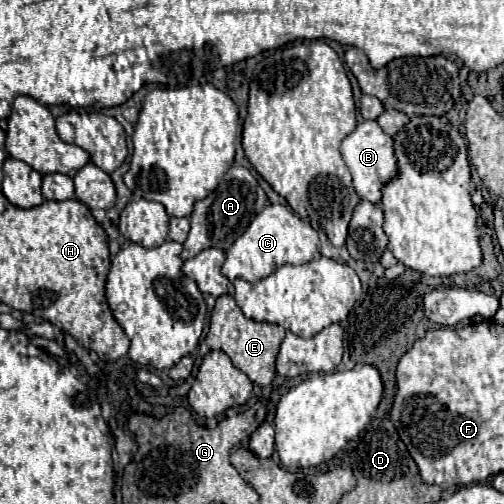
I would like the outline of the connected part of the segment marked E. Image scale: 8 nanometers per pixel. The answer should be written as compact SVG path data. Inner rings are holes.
M223 294L217 298L217 304L211 312L211 326L205 336L205 342L210 349L223 350L231 358L231 362L251 378L251 382L267 386L275 378L275 358L285 334L285 329L277 324L245 318L235 298L231 294Z

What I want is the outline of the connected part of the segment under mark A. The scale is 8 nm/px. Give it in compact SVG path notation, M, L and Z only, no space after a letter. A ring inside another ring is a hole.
M231 166L221 184L207 198L195 204L191 214L191 230L189 230L189 218L171 218L169 238L179 244L185 242L181 252L183 260L197 256L205 248L227 250L245 232L245 228L249 228L253 216L257 216L257 212L261 212L265 206L267 206L267 194L259 186L257 178L243 166Z

